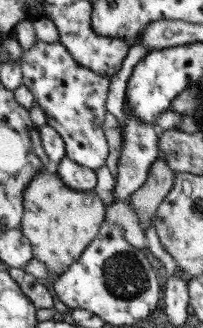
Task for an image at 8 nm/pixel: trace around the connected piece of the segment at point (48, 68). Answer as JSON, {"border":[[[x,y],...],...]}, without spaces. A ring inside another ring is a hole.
{"border":[[[37,37],[35,46],[22,54],[18,64],[23,84],[35,97],[35,105],[44,111],[47,125],[63,137],[65,157],[94,172],[102,168],[109,157],[102,127],[107,115],[105,103],[110,78],[76,62],[60,40],[46,43]]]}

